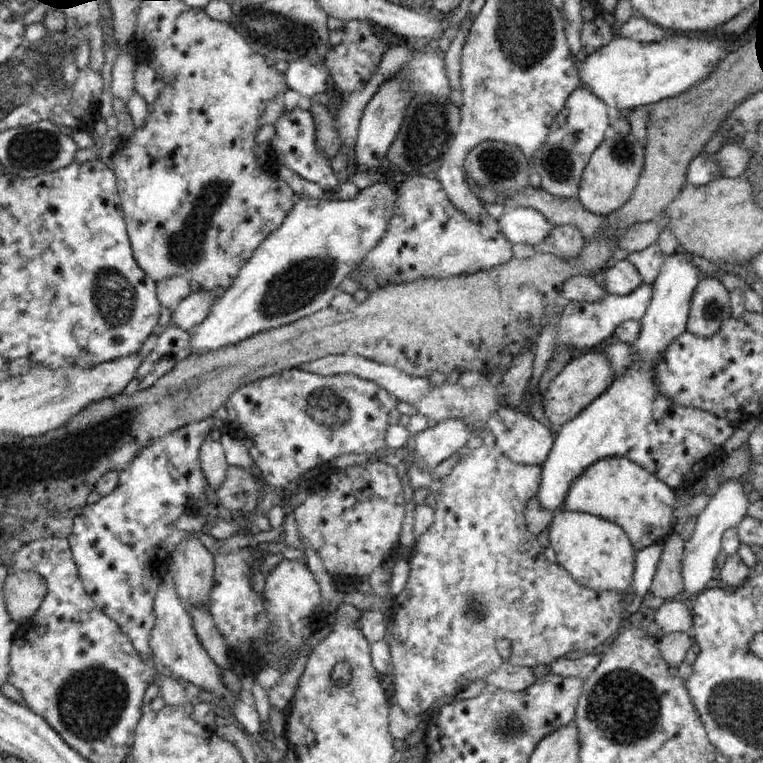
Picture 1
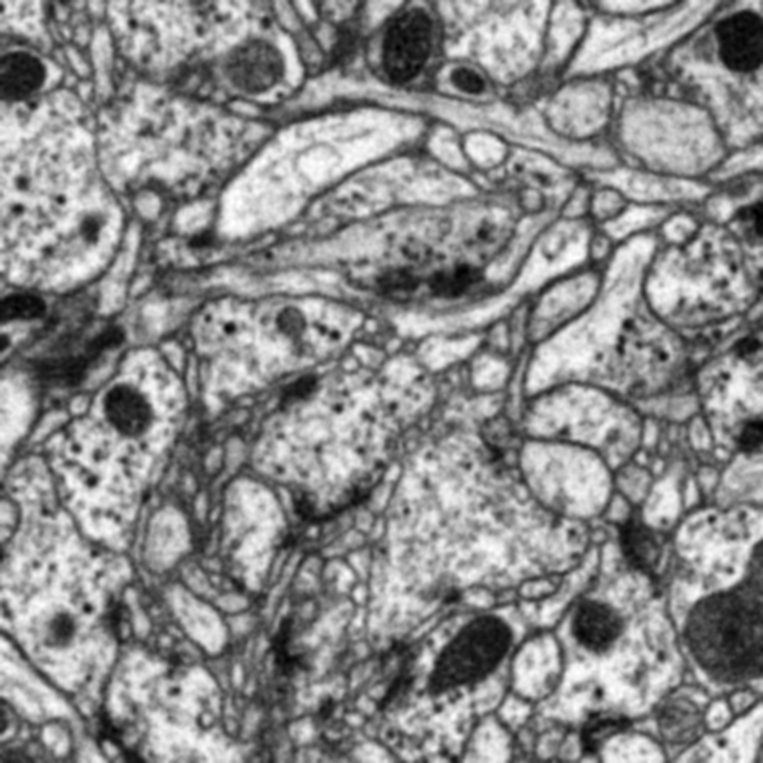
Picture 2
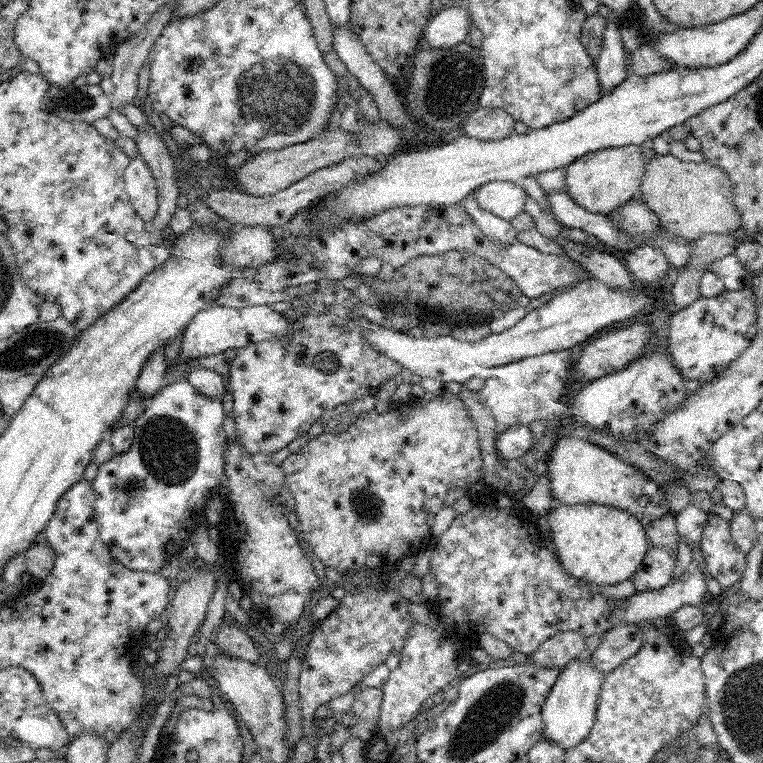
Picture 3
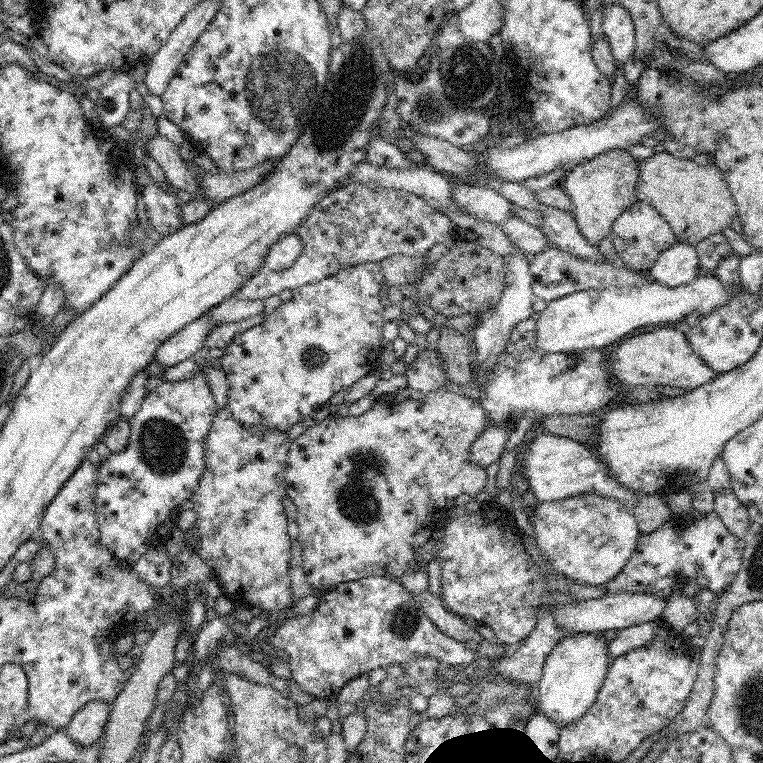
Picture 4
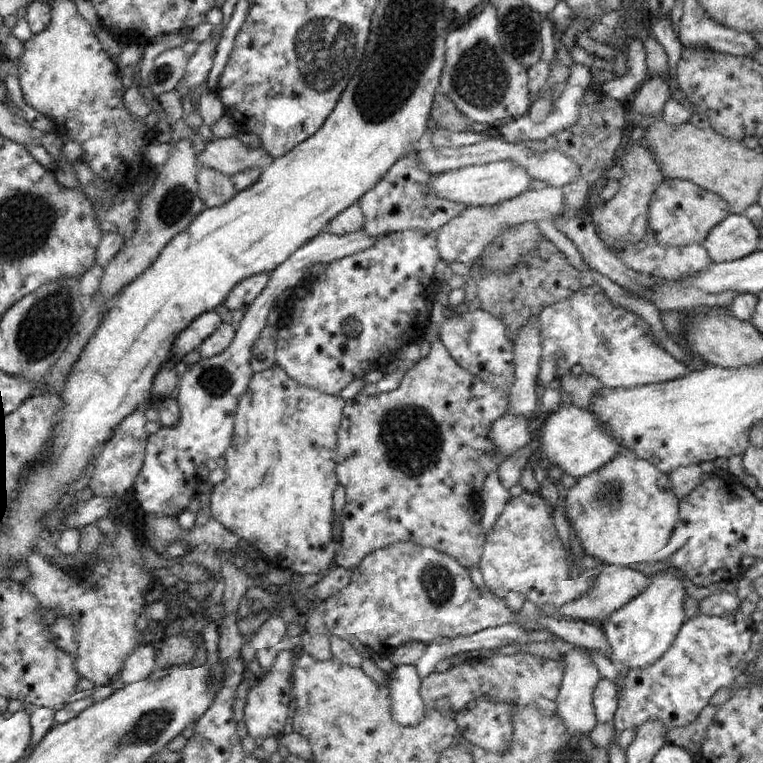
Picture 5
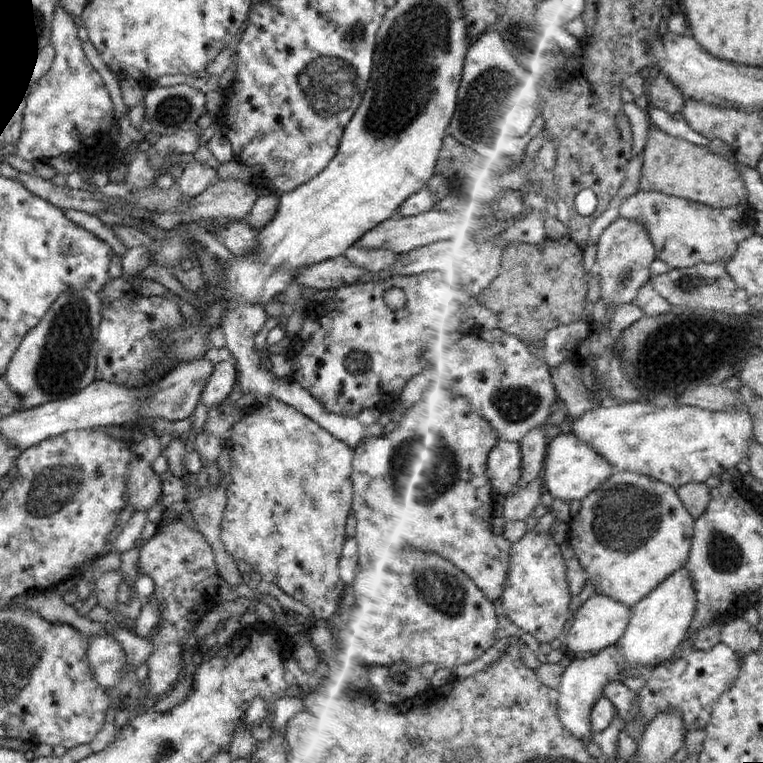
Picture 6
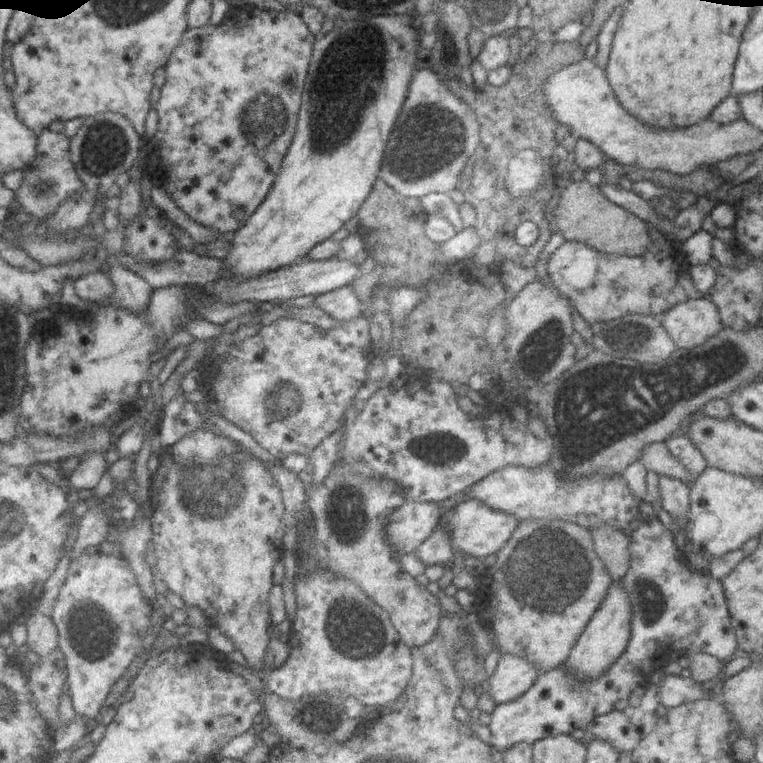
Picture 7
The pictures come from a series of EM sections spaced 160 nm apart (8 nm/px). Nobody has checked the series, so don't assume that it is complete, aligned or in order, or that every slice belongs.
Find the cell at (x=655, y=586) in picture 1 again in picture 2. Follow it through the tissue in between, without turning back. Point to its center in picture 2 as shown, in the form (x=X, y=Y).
(x=634, y=481)

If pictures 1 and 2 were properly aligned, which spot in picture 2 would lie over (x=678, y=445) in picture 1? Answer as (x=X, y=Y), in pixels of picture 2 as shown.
(x=649, y=369)

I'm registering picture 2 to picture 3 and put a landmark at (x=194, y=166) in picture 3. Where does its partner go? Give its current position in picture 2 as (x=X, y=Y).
(x=162, y=132)

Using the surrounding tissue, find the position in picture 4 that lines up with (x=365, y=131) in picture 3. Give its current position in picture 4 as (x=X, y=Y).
(x=375, y=135)

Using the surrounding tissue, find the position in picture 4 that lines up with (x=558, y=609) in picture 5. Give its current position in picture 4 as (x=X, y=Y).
(x=498, y=642)

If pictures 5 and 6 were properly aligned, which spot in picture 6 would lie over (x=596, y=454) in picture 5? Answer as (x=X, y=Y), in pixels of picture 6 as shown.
(x=609, y=476)

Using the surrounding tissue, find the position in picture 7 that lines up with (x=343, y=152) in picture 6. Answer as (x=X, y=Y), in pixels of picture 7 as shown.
(x=271, y=192)

